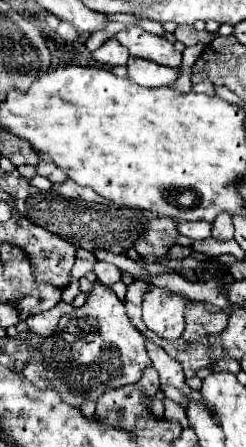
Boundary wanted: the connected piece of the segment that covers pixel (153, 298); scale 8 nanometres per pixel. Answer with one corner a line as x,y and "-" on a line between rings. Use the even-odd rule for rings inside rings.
154,286
154,290
148,290
142,300
146,326
166,340
180,338
184,332
184,310
188,302
192,300
182,294

